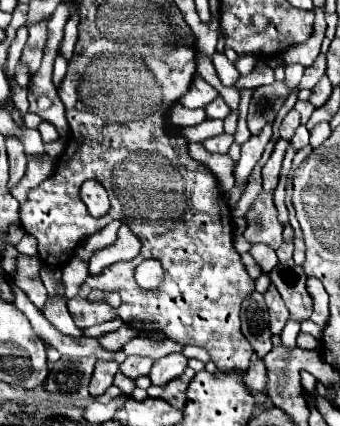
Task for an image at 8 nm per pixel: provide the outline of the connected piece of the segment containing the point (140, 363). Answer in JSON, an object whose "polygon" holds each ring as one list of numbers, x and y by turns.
{"polygon":[[129,355,121,365,119,365,119,371,123,375,127,375,129,379,137,379,141,375,147,375,149,369,153,365,153,359,149,357,139,357,139,355]]}

